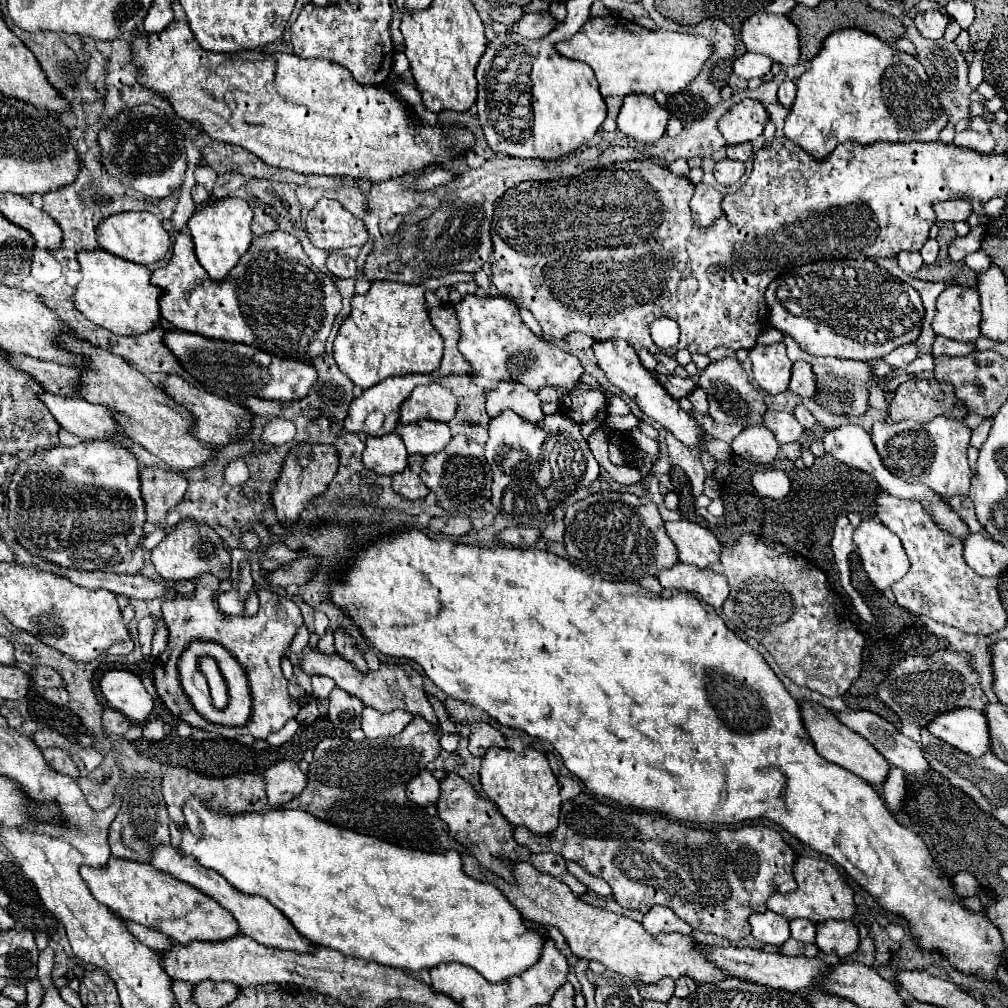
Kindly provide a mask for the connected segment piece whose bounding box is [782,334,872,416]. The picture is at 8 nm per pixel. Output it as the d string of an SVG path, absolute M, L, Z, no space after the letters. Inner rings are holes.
M784 334L782 344L786 344L788 358L802 358L808 364L812 364L812 370L816 372L816 380L818 380L818 396L816 396L816 400L820 404L824 404L834 414L846 414L846 416L864 414L864 410L868 406L868 380L872 376L868 362L840 360L840 358L816 358L816 356L808 354L806 350L802 350L800 344L788 334Z

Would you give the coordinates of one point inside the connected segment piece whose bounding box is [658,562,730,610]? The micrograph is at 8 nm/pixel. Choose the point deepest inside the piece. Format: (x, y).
(713, 588)

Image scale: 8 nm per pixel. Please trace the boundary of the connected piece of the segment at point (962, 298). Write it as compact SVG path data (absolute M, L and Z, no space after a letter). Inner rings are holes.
M948 286L936 302L936 318L932 322L932 328L936 334L946 336L950 340L958 342L976 342L980 338L980 322L982 322L982 312L980 312L980 302L978 302L978 292L976 288L962 288L962 286Z

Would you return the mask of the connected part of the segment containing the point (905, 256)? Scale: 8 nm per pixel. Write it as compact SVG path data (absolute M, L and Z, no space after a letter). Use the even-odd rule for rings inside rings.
M900 252L896 254L896 262L906 274L912 274L922 266L922 258L918 252Z

